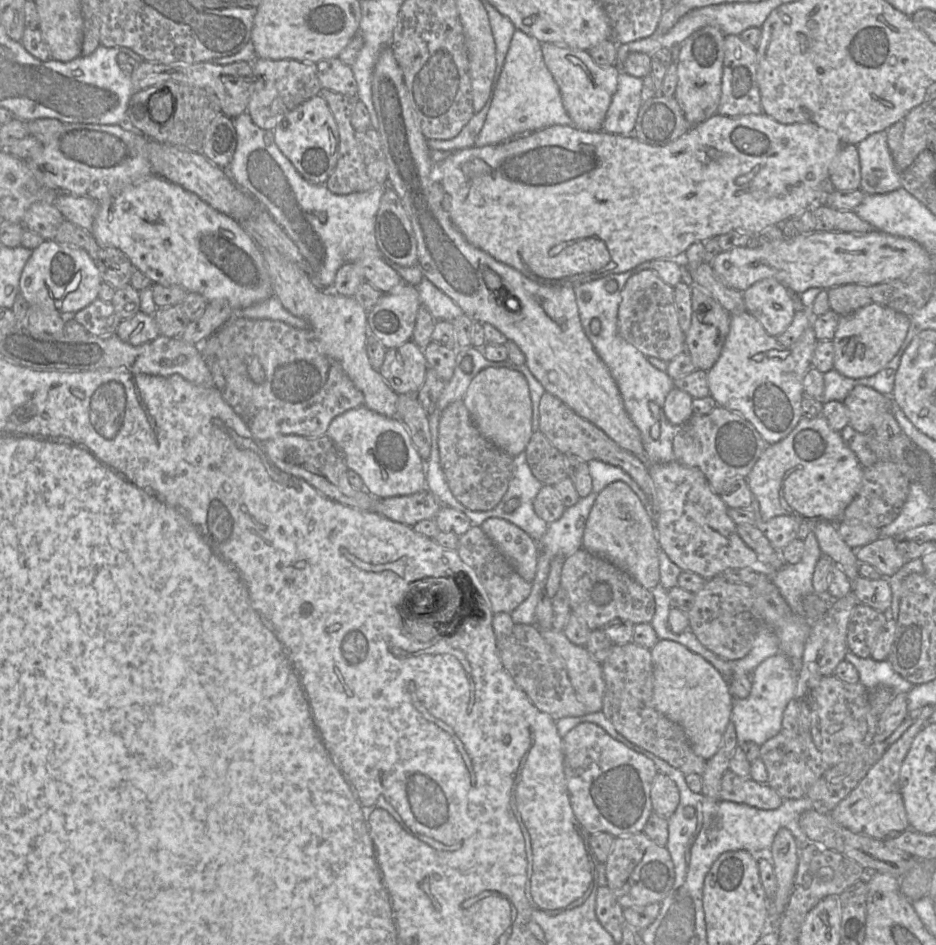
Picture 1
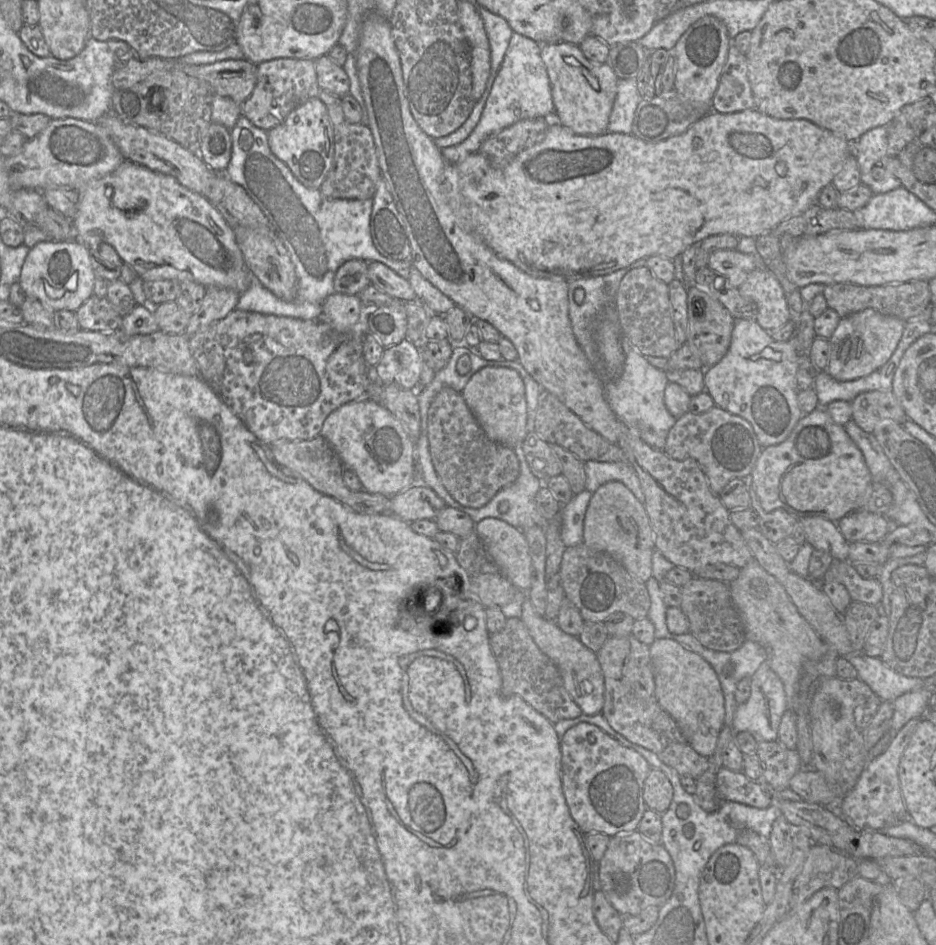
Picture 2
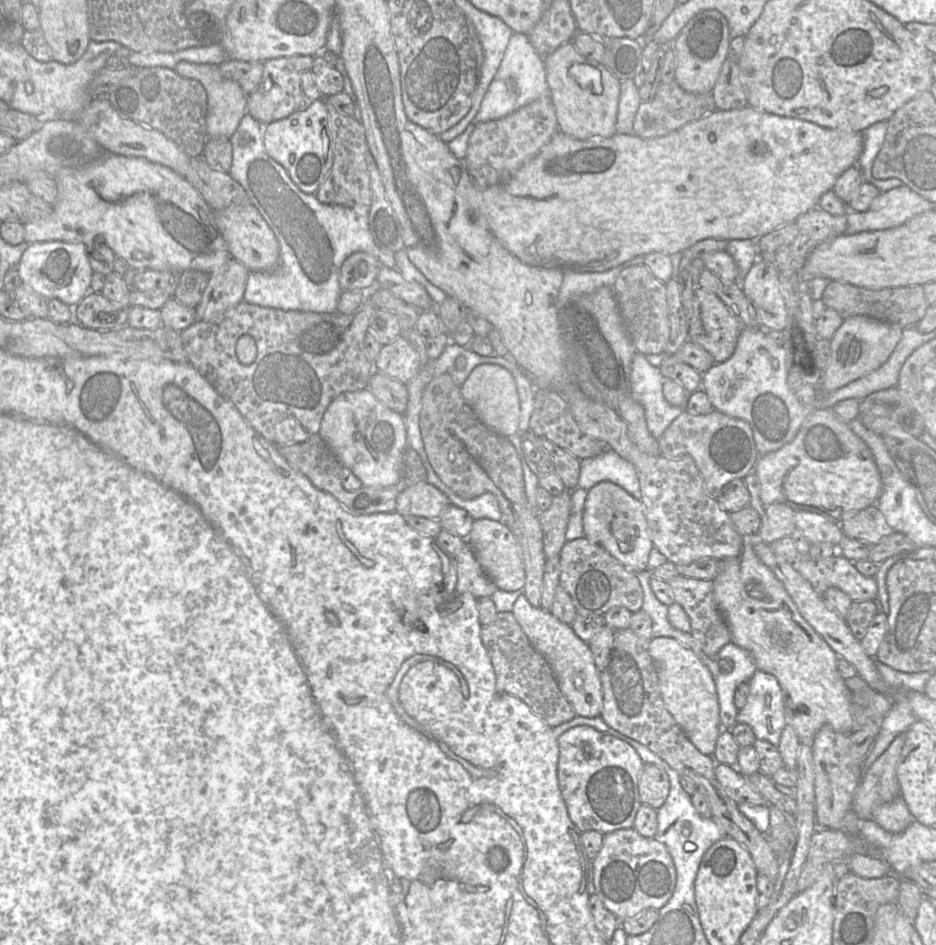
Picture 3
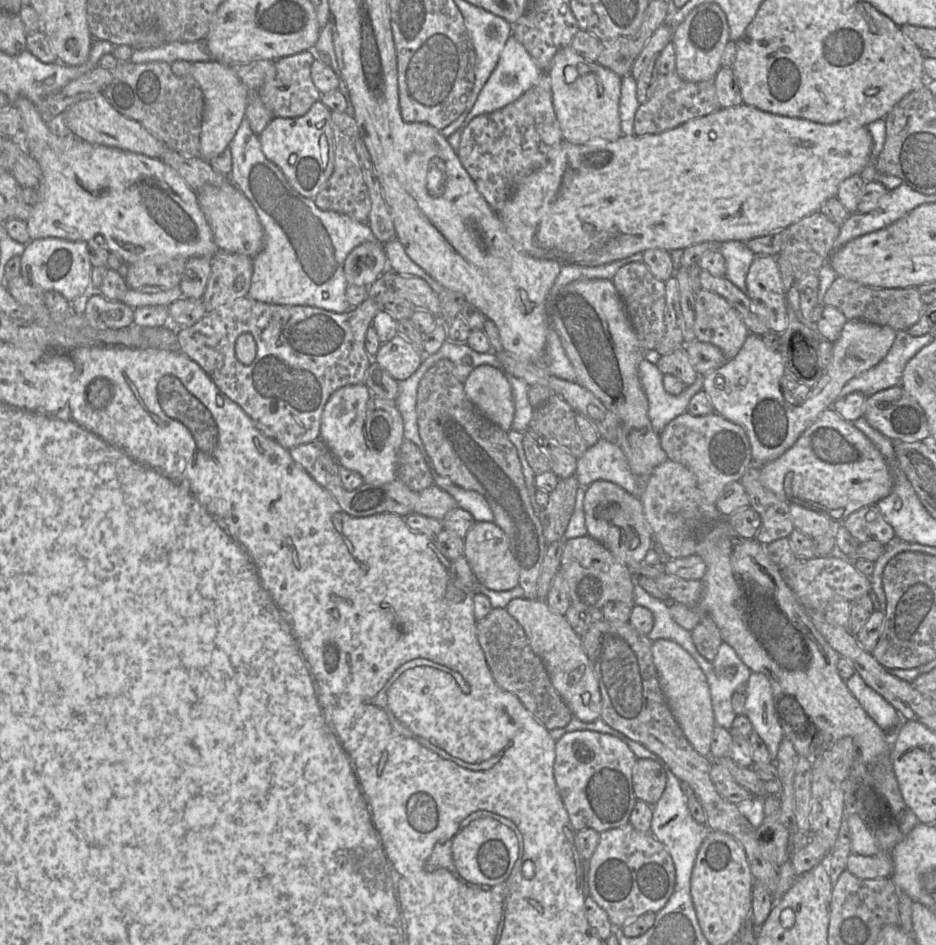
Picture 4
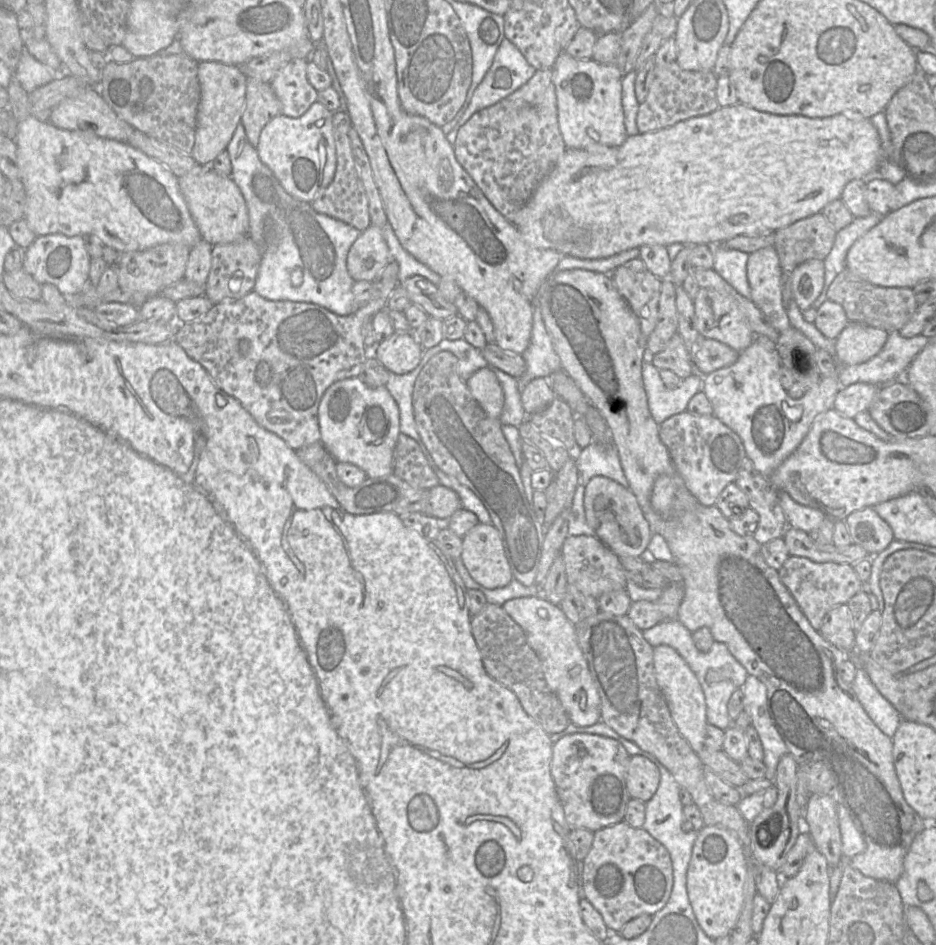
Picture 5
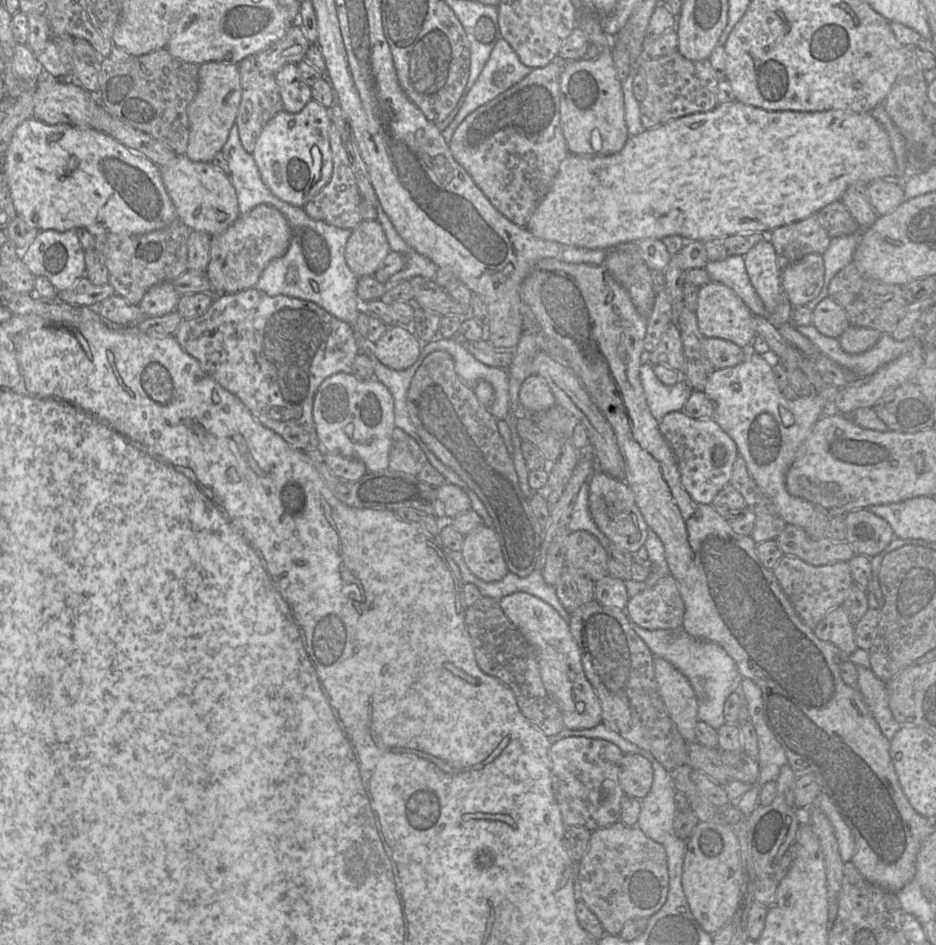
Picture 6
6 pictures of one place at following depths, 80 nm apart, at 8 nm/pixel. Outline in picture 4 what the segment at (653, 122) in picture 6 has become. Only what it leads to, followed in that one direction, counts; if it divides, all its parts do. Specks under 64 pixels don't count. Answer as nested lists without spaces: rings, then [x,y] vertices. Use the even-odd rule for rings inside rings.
[[[676,71],[660,74],[651,97],[640,104],[634,120],[634,135],[658,134],[673,129],[688,120],[700,118],[722,108],[719,104],[714,80],[689,82],[683,80]]]

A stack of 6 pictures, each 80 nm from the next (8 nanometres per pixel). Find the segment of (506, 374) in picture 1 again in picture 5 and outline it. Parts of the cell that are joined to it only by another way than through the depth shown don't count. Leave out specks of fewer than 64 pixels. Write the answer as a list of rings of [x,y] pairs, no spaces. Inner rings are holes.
[[[489,368],[479,369],[469,378],[466,385],[485,413],[491,418],[499,419],[505,398],[495,373]]]

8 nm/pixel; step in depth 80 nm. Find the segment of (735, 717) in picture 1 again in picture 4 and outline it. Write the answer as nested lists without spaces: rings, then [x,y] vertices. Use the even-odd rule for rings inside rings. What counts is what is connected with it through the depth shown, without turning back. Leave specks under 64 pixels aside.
[[[752,672],[745,685],[747,699],[743,714],[748,717],[753,730],[766,744],[770,758],[775,762],[784,736],[775,715],[771,684],[764,674]]]

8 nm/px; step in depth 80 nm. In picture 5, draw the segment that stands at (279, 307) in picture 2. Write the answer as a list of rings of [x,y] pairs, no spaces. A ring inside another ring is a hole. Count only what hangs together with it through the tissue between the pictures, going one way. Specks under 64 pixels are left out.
[[[241,122],[237,125],[226,150],[232,166],[230,177],[240,189],[247,205],[248,236],[262,247],[262,259],[253,291],[271,301],[316,304],[339,316],[350,315],[359,309],[356,308],[352,293],[355,281],[349,275],[346,264],[348,252],[361,231],[340,220],[316,212],[311,203],[297,200],[287,193],[270,168],[260,160],[256,147],[248,142]]]

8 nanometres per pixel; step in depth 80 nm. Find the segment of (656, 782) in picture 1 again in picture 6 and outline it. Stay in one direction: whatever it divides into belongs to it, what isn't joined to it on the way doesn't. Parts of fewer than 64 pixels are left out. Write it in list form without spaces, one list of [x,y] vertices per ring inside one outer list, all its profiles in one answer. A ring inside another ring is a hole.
[[[625,754],[621,761],[619,783],[625,795],[642,800],[653,783],[652,764],[639,754]]]

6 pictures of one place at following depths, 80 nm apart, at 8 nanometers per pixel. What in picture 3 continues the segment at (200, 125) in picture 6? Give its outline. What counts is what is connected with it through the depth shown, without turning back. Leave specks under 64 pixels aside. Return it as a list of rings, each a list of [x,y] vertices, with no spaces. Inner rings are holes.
[[[187,61],[179,62],[174,71],[185,78],[199,81],[207,94],[207,117],[206,132],[208,138],[225,137],[231,138],[236,131],[241,119],[247,112],[247,97],[241,86],[230,79],[224,78],[219,69],[219,65],[215,64],[198,64]]]

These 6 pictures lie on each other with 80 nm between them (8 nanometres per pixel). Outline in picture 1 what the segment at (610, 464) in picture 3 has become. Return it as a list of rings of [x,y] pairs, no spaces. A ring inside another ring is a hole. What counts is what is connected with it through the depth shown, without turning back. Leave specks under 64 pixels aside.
[[[591,460],[587,463],[592,478],[592,492],[600,493],[606,486],[614,481],[622,481],[635,492],[643,506],[651,512],[651,504],[644,491],[620,467],[610,465],[600,460]]]

